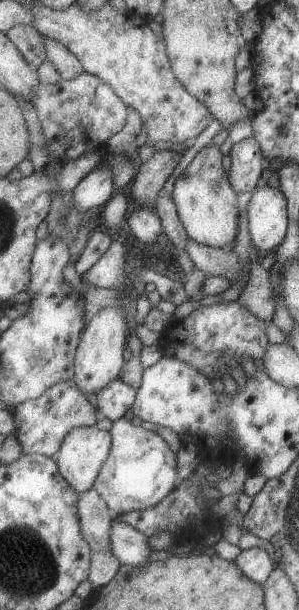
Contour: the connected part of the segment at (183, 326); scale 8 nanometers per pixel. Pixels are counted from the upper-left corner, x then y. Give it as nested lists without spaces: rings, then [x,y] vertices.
[[[238,301],[213,304],[209,306],[199,306],[188,317],[181,320],[171,320],[171,323],[163,329],[160,337],[161,347],[173,349],[173,357],[195,367],[199,373],[203,373],[209,381],[214,377],[222,379],[222,375],[229,374],[231,367],[242,366],[243,360],[252,358],[255,360],[263,359],[265,351],[270,349],[267,340],[267,327],[265,321],[257,319],[246,307]]]

